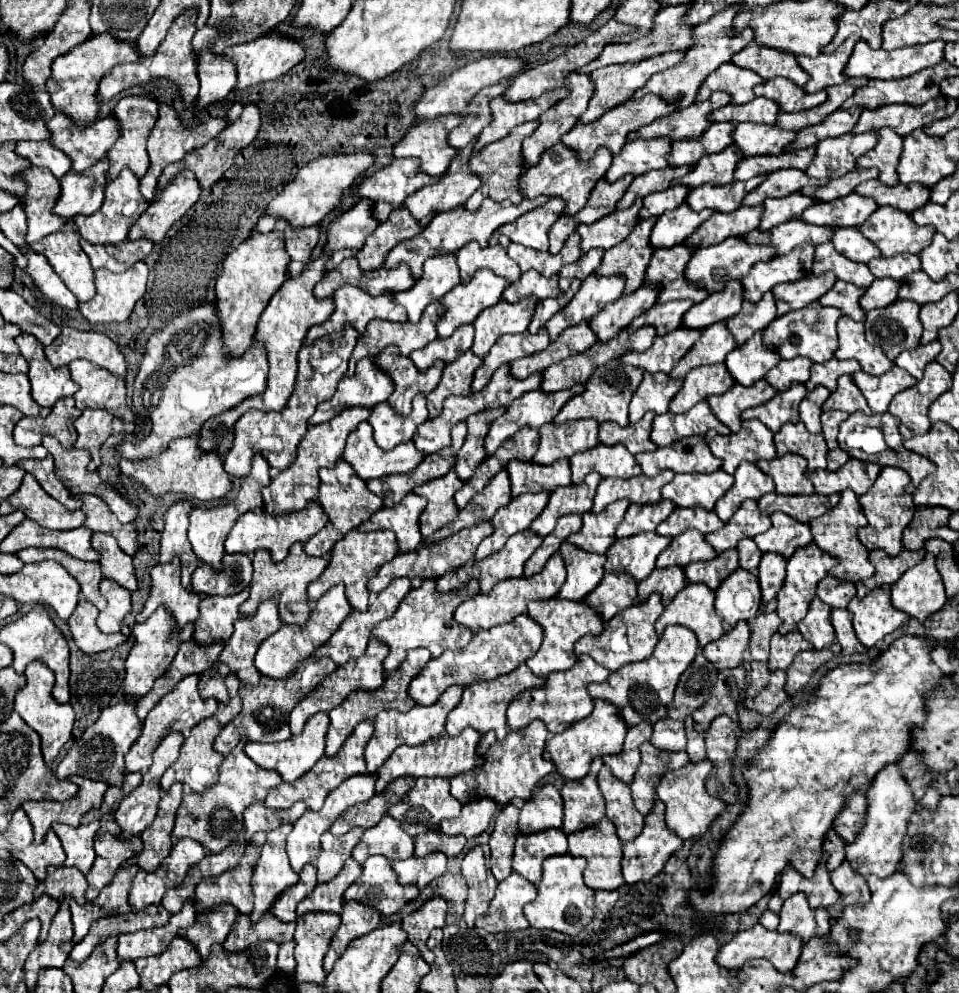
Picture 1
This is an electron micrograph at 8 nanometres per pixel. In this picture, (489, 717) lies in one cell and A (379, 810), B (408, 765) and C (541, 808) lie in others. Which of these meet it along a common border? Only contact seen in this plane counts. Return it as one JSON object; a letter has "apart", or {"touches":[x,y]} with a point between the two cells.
{"A":"apart","B":{"touches":[462,731]},"C":"apart"}

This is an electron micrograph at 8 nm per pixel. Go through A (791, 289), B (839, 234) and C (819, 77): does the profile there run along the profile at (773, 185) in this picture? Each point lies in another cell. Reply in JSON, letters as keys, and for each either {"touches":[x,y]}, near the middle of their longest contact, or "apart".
{"A":"apart","B":"apart","C":"apart"}

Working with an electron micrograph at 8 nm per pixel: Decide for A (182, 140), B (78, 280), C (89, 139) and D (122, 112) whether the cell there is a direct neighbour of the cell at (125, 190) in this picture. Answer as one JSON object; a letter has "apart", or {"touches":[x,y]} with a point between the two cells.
{"A":{"touches":[140,192]},"B":{"touches":[76,229]},"C":"apart","D":{"touches":[125,169]}}

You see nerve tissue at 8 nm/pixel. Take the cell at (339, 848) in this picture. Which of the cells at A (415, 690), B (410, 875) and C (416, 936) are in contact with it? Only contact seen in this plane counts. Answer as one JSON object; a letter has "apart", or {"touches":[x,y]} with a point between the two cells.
{"A":"apart","B":"apart","C":"apart"}

